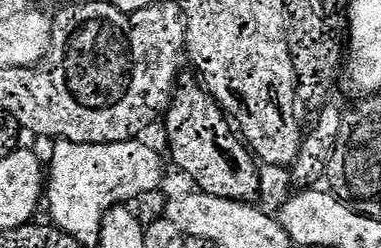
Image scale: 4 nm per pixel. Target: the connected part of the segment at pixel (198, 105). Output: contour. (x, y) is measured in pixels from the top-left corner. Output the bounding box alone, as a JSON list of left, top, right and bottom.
[165,84,261,201]

